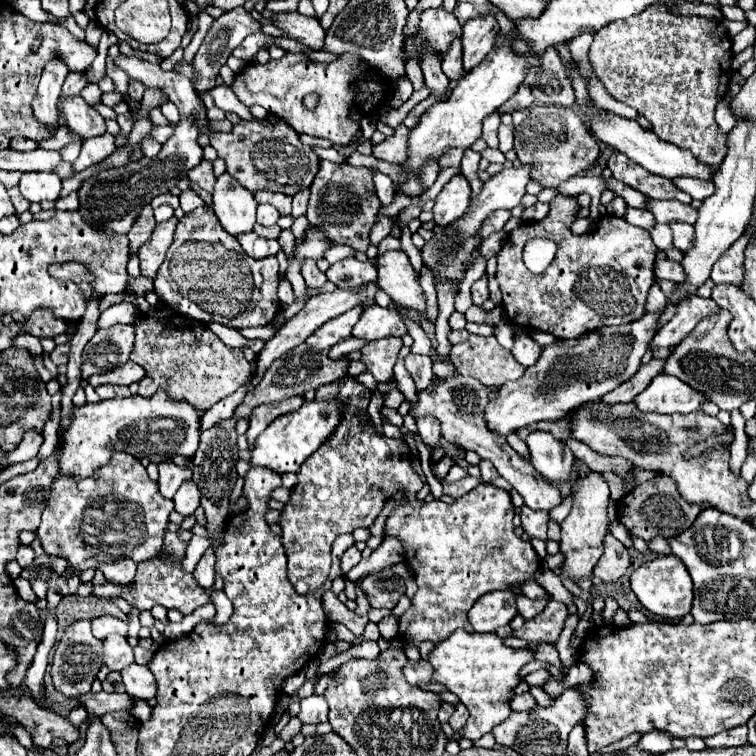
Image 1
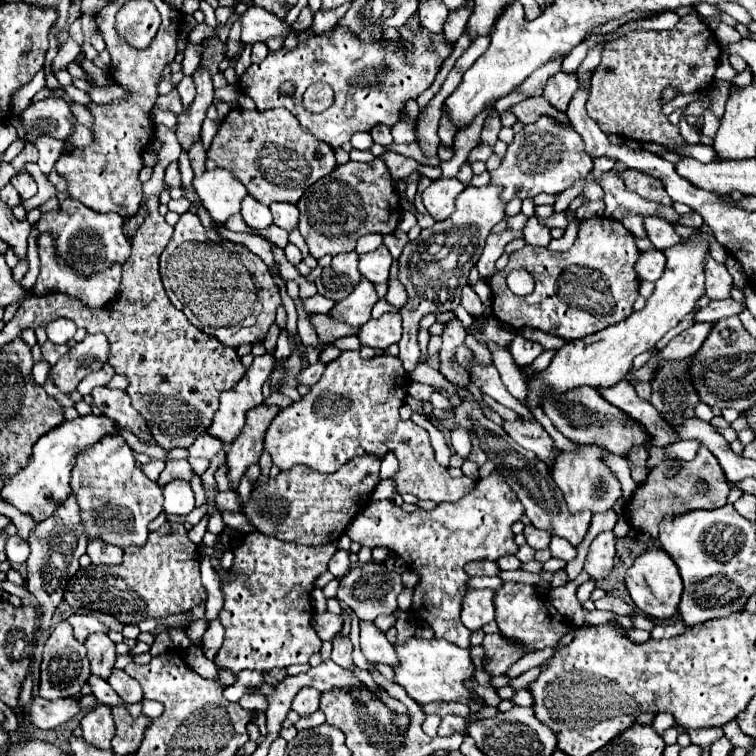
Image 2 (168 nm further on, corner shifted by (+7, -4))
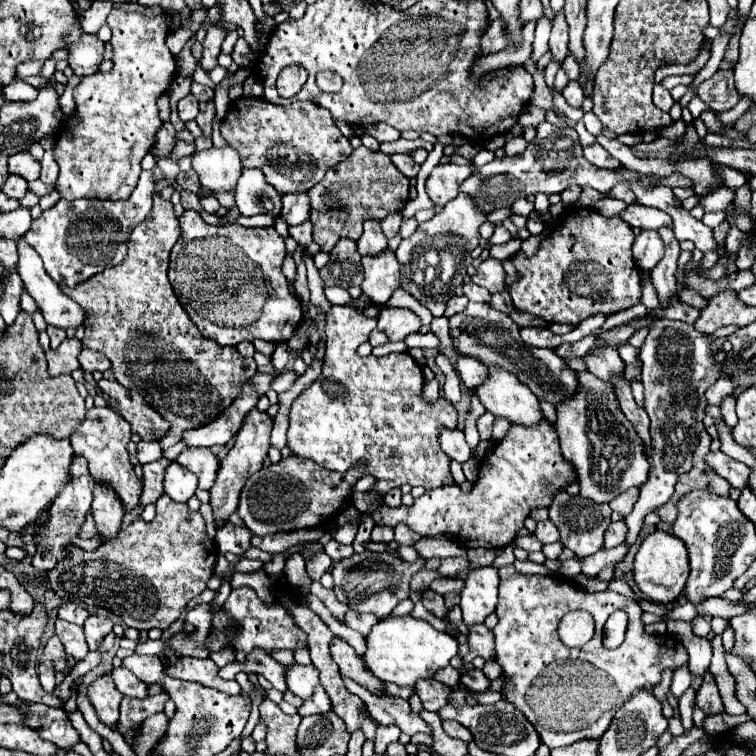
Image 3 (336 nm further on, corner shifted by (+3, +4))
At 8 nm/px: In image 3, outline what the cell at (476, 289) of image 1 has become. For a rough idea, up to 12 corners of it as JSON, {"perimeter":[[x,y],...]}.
{"perimeter":[[466,282],[462,290],[472,302],[490,302],[486,288]]}

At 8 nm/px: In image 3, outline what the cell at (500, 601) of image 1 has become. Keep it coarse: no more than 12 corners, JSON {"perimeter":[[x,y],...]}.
{"perimeter":[[494,566],[468,574],[460,592],[466,626],[494,612],[500,576]]}

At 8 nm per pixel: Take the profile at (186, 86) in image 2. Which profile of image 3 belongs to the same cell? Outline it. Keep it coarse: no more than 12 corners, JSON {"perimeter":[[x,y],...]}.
{"perimeter":[[192,94],[178,102],[178,118],[194,120],[198,100]]}

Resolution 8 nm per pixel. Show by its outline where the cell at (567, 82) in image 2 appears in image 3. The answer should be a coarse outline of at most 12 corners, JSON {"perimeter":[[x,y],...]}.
{"perimeter":[[578,82],[564,88],[564,98],[572,108],[580,108],[584,92]]}

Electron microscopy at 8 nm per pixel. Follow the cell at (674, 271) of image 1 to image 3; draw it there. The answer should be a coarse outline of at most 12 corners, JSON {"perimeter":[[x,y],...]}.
{"perimeter":[[642,230],[632,252],[638,268],[650,272],[664,244],[656,230]]}

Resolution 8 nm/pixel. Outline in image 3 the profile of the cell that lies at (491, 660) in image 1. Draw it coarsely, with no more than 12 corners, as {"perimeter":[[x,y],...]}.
{"perimeter":[[414,616],[380,618],[362,660],[410,686],[456,656],[456,638]]}

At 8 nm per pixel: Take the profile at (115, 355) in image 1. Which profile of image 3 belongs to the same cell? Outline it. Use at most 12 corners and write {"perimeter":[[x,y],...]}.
{"perimeter":[[66,338],[60,348],[48,350],[50,376],[72,374],[80,368],[82,342]]}

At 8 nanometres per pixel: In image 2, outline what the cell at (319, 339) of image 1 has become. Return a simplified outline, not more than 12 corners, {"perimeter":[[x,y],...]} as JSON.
{"perimeter":[[362,280],[328,312],[334,322],[362,326],[378,302],[374,284]]}

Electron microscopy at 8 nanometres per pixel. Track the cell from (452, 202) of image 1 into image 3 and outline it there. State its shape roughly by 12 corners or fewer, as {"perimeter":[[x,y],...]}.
{"perimeter":[[436,166],[426,180],[426,194],[444,206],[456,198],[470,166]]}

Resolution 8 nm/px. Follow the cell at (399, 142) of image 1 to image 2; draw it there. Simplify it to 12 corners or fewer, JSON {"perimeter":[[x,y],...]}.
{"perimeter":[[388,150],[382,158],[398,180],[420,168],[416,160]]}

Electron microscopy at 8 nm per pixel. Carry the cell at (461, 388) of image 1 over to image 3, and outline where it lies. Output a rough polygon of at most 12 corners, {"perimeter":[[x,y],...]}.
{"perimeter":[[568,492],[554,496],[550,520],[578,558],[604,544],[612,508]]}

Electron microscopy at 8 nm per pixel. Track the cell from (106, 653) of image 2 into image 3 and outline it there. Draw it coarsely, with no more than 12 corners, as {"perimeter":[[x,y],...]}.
{"perimeter":[[106,616],[84,622],[88,650],[98,650],[114,622]]}

